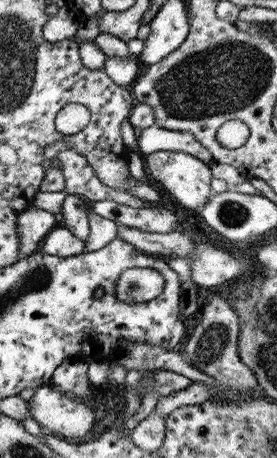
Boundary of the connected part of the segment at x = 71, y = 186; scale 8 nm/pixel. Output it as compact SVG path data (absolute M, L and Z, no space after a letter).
M71 150L60 151L56 160L61 163L63 191L68 195L82 195L88 202L110 200L128 207L144 207L146 202L128 192L120 192L104 185L85 160Z

